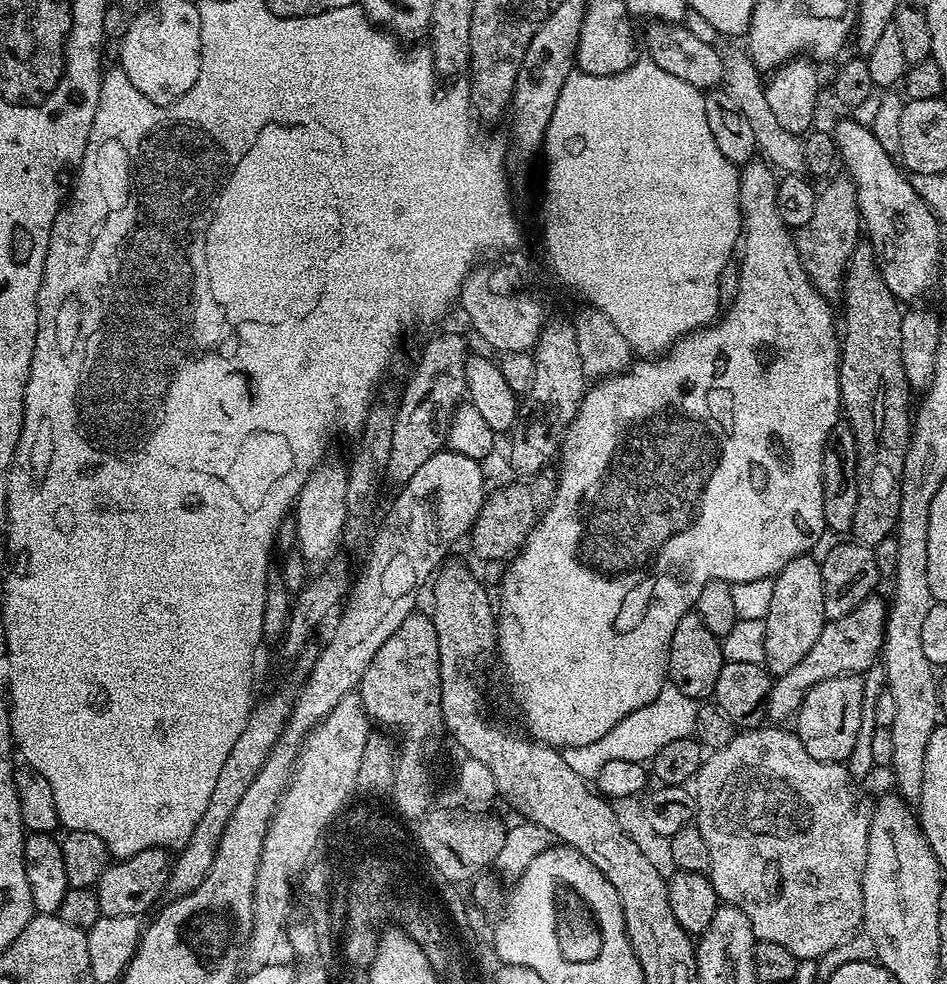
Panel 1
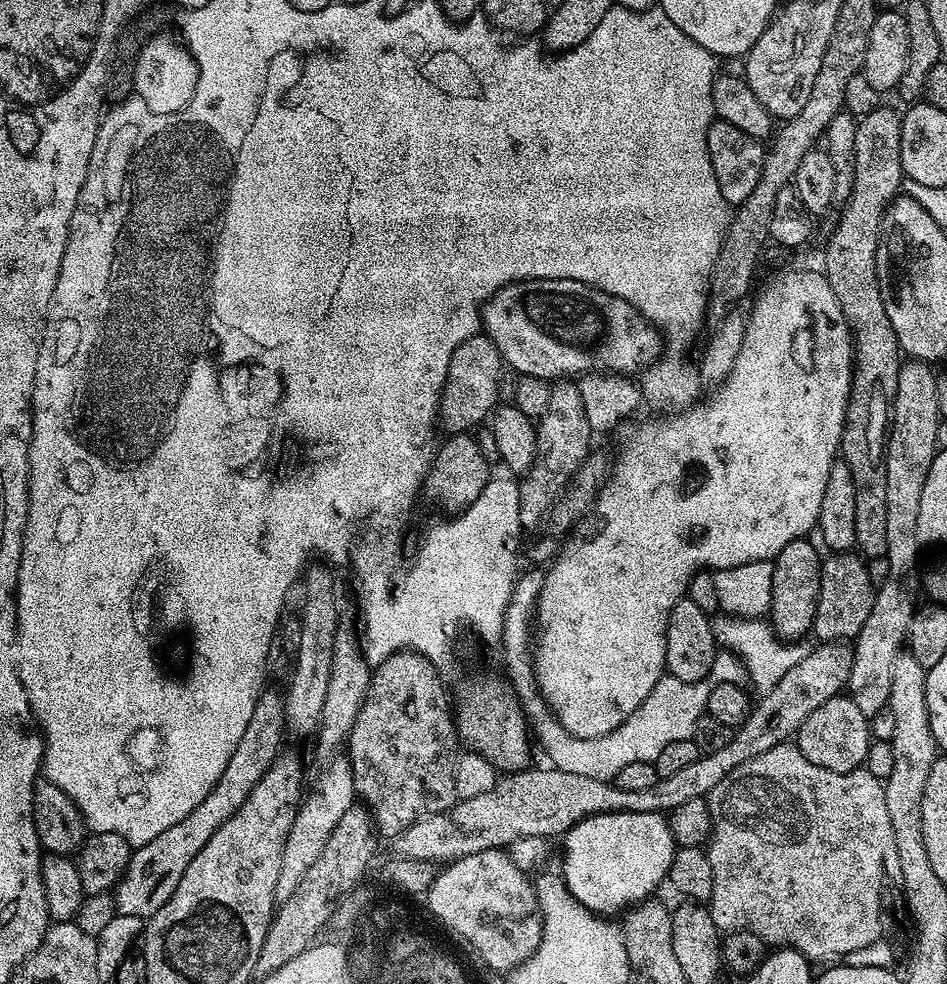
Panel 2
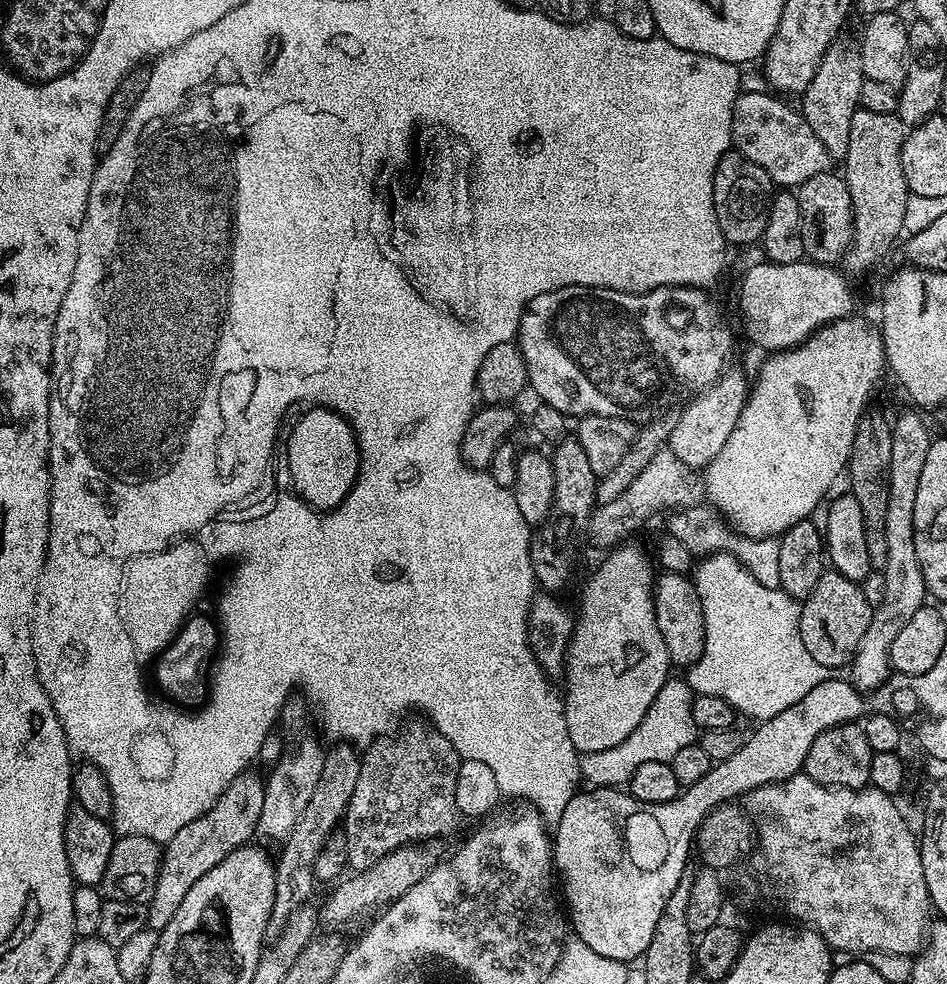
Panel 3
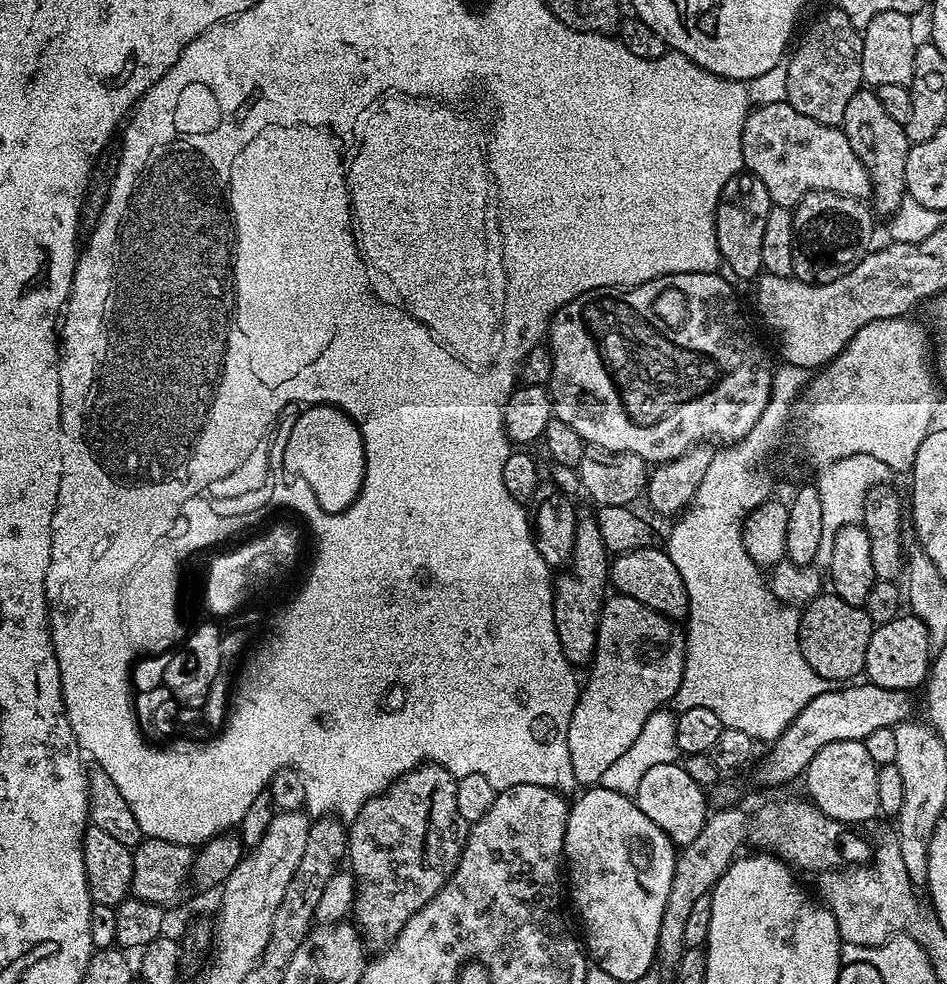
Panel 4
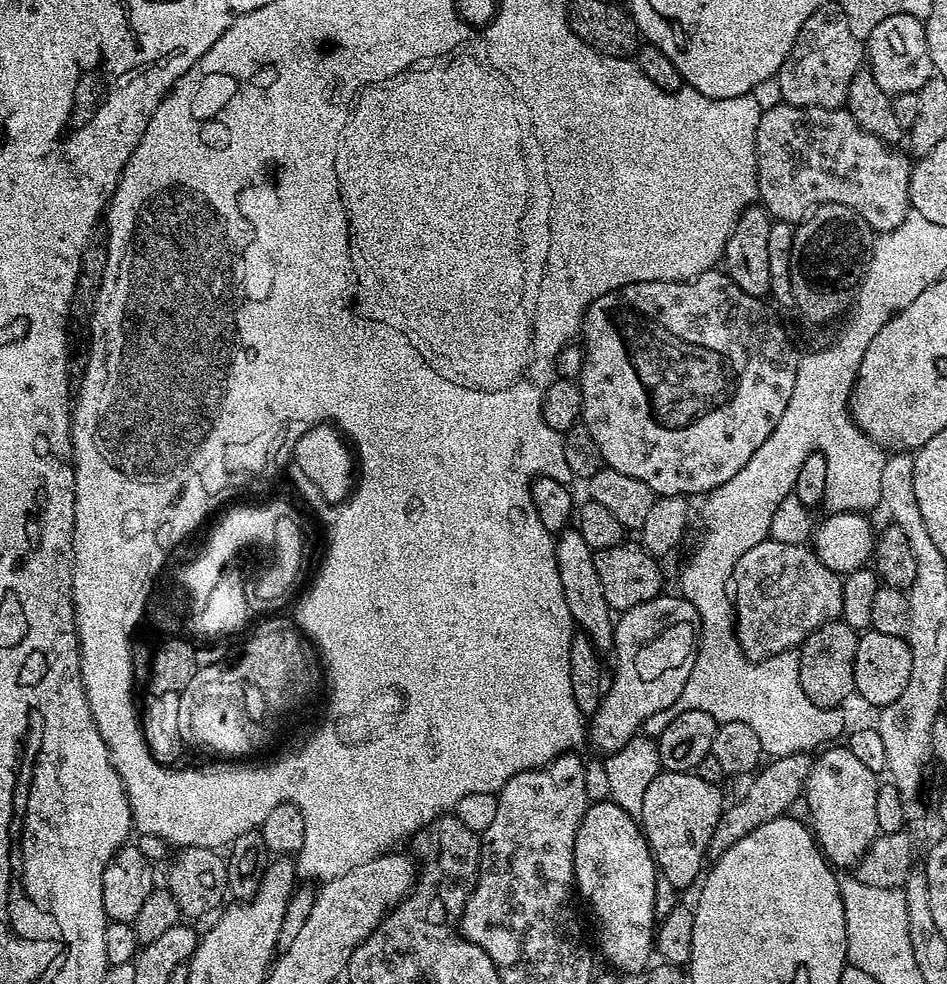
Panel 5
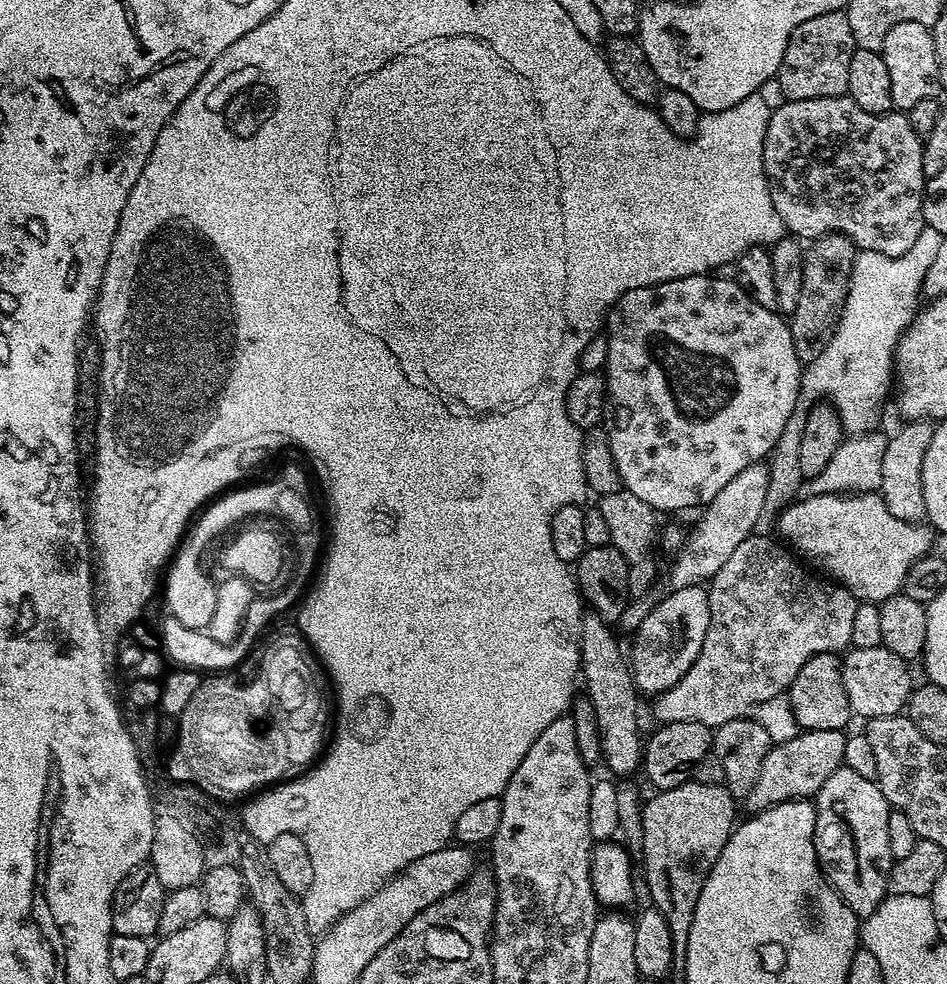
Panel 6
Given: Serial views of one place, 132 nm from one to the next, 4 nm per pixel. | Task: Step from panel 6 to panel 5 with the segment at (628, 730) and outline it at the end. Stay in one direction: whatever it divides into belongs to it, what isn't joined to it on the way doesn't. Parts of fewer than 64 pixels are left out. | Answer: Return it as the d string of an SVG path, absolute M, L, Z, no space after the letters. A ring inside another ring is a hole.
M576 526L565 528L555 537L555 542L558 578L562 581L562 594L566 594L568 615L572 617L573 625L590 638L598 653L611 653L614 612L606 602L606 594L602 594L602 581L594 566L595 551L586 544Z

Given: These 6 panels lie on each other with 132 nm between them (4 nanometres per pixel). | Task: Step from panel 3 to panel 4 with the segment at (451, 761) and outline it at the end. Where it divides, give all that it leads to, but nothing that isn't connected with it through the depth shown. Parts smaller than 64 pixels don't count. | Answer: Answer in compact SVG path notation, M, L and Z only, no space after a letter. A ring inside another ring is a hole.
M431 762L420 764L418 767L407 772L405 776L401 776L388 788L385 788L379 796L370 798L362 806L362 810L347 825L348 830L348 851L346 853L346 864L350 869L353 877L359 881L356 889L356 899L354 901L354 920L358 925L358 931L367 947L372 950L383 950L389 944L394 942L394 938L402 930L402 926L406 926L406 922L415 912L422 910L422 906L426 906L434 898L434 894L438 894L438 890L442 890L442 886L447 882L448 876L454 874L454 870L460 861L460 855L464 849L464 843L468 837L469 821L464 820L458 814L458 794L456 793L457 777L450 774L448 768L443 768L440 764Z

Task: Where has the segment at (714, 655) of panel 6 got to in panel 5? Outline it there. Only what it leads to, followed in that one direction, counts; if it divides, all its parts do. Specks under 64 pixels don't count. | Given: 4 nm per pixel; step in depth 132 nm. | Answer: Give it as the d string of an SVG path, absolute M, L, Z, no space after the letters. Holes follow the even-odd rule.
M769 538L758 542L758 546L750 546L750 550L738 558L730 581L736 640L744 655L757 661L780 652L799 649L804 639L814 630L831 620L841 619L843 585L841 573L830 570L830 566L822 563L807 543L790 545Z

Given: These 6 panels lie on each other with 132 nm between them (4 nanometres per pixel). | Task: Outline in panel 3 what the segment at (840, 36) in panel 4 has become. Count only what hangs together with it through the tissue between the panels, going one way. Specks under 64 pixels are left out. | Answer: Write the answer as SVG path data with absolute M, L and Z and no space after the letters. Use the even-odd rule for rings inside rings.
M833 42L826 50L814 78L810 78L799 97L800 104L798 103L798 111L806 118L806 126L814 130L818 142L826 146L829 157L836 162L843 161L850 146L850 121L860 107L860 91L865 80L859 51L840 43Z

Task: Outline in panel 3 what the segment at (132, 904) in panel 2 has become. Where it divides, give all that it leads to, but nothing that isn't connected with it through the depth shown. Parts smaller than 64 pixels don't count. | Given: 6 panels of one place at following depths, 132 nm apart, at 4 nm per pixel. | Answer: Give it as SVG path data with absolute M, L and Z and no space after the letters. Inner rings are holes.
M255 771L243 772L241 776L236 776L230 786L226 786L223 794L190 826L182 826L174 838L170 838L168 843L163 845L160 857L160 869L158 870L158 882L154 886L154 892L148 899L148 927L161 932L174 918L174 910L182 906L182 898L186 898L186 893L206 870L214 870L226 854L230 854L236 848L245 847L249 843L248 839L256 836L258 818L262 818L262 798L264 797L264 780L256 777Z

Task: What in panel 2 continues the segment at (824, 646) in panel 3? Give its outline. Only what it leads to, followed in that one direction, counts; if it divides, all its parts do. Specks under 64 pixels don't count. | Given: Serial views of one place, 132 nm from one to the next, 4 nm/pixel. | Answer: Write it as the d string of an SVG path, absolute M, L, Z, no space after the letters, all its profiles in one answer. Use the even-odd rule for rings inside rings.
M829 555L820 566L820 593L812 619L812 632L817 636L815 639L820 642L855 641L862 626L866 626L866 618L870 618L876 594L877 589L870 582L868 565L859 555Z

